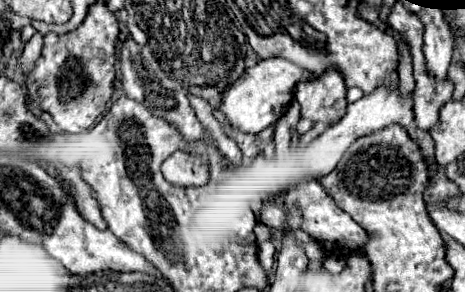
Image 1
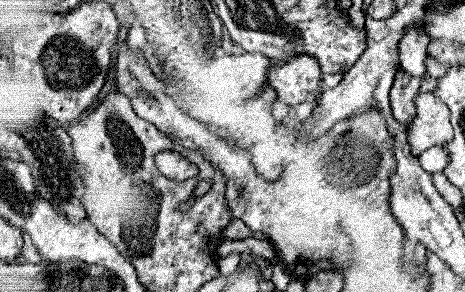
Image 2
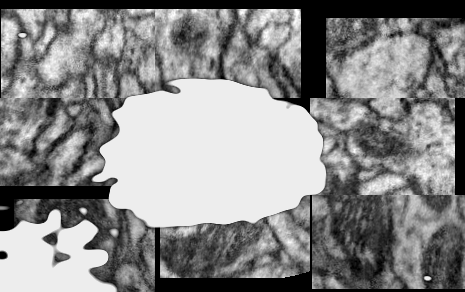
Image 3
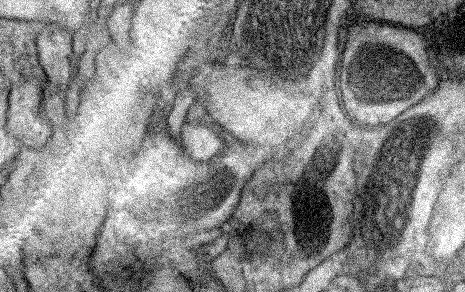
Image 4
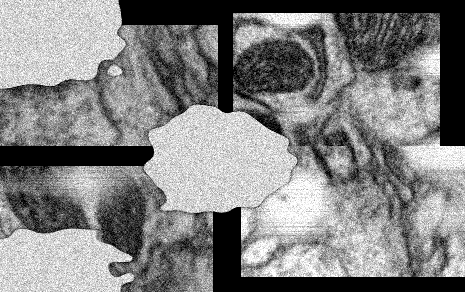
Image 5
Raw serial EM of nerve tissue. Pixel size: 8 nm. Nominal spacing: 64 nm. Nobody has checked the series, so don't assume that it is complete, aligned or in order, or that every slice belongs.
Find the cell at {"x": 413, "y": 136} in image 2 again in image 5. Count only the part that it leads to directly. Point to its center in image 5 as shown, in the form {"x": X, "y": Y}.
{"x": 463, "y": 261}

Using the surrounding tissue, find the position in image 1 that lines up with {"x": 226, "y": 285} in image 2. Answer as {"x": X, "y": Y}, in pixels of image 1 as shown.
{"x": 264, "y": 289}

